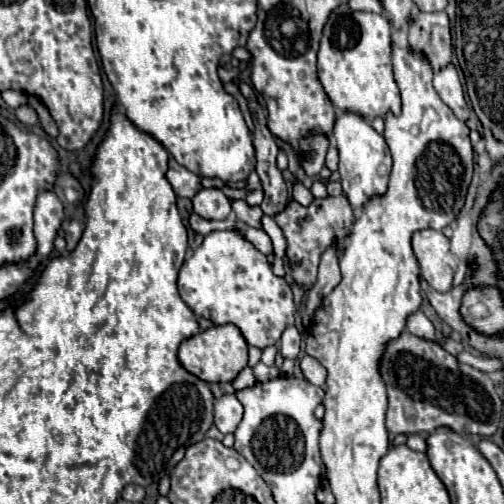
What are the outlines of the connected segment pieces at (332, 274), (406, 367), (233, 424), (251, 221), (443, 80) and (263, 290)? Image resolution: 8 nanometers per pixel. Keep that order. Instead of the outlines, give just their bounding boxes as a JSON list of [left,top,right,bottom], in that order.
[[303,248,341,328],[381,332,503,438],[215,394,243,432],[231,200,263,228],[433,64,469,120],[177,228,297,350]]

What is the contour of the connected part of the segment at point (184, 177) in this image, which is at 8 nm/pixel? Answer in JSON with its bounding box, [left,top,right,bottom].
[167,158,201,198]

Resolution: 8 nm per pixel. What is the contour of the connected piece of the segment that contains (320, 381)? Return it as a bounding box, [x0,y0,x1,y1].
[301,354,327,386]

